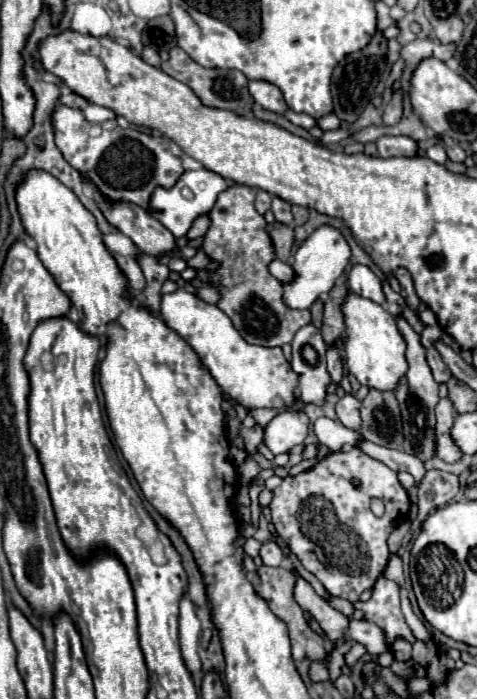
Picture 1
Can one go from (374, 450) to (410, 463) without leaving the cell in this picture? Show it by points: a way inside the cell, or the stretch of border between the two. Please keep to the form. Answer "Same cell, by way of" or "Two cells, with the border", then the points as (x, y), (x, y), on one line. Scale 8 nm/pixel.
Same cell, by way of (392, 453)

